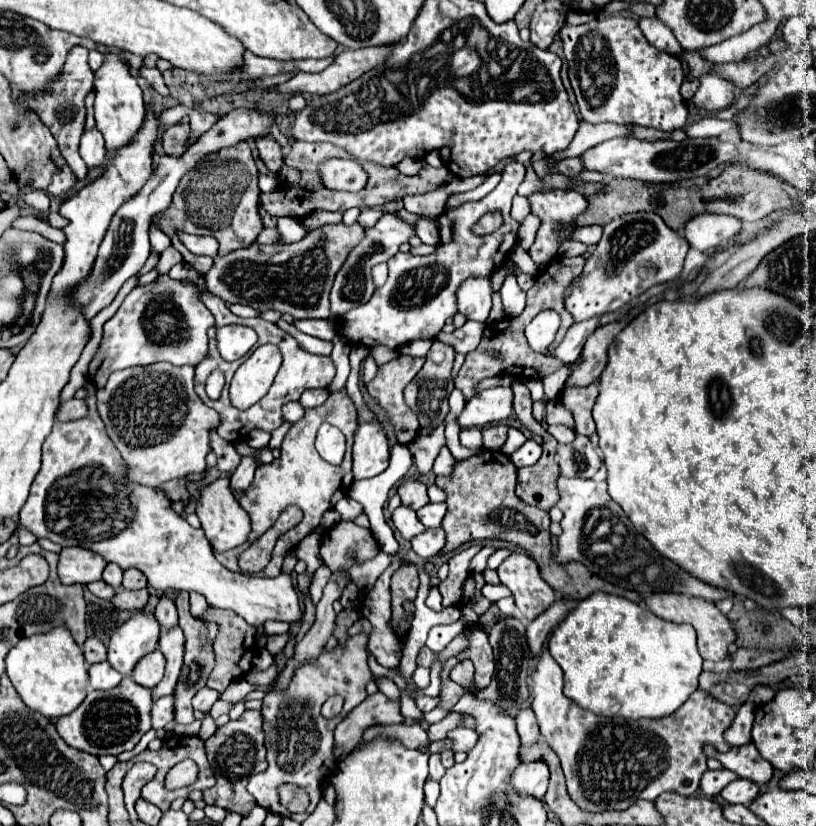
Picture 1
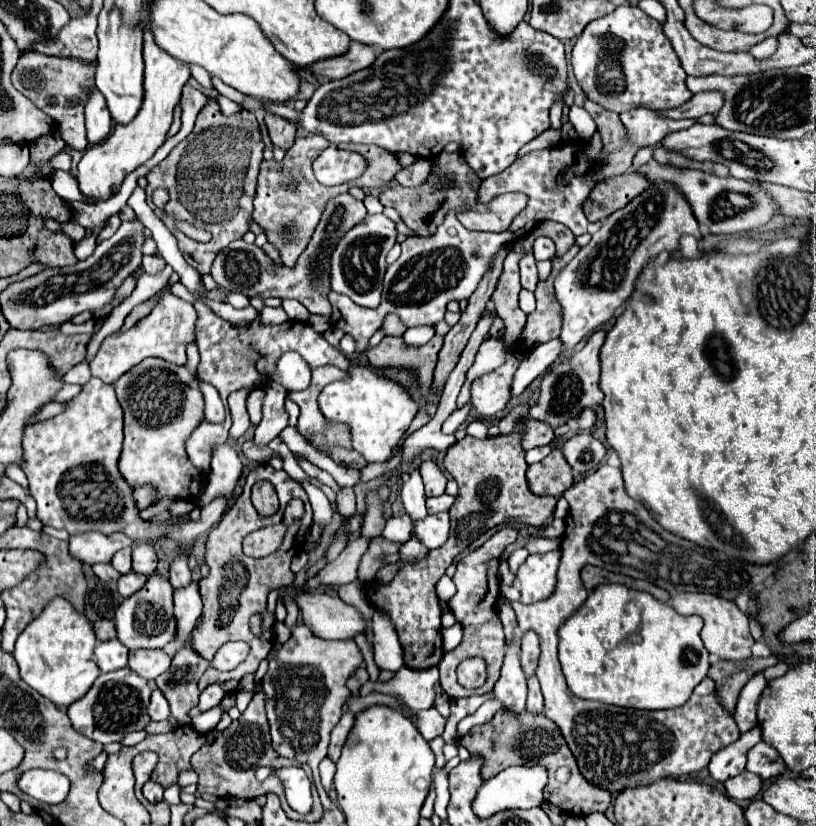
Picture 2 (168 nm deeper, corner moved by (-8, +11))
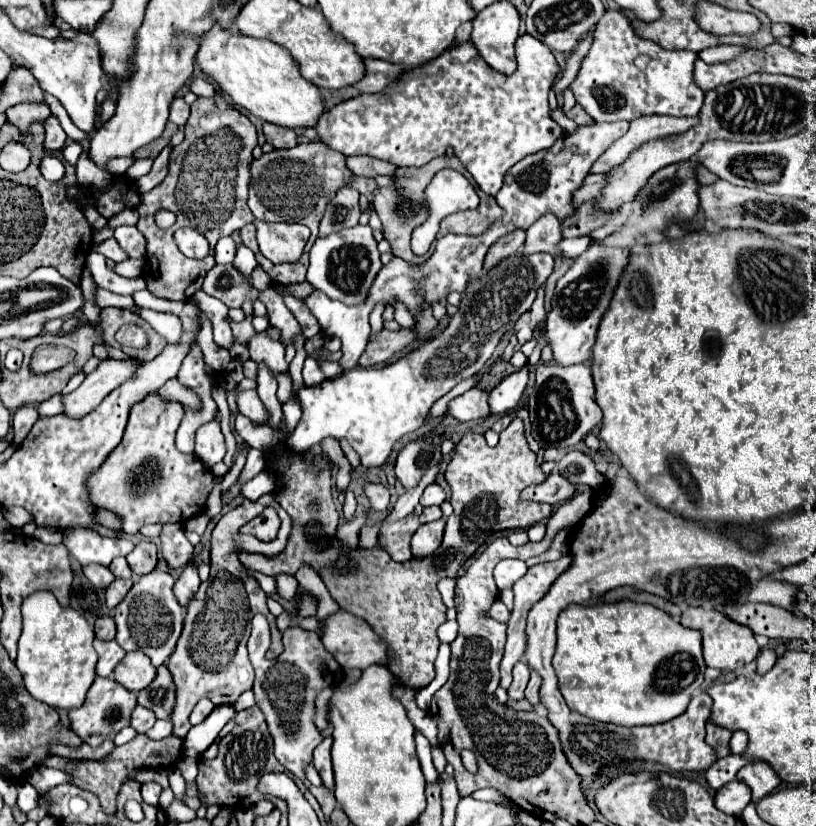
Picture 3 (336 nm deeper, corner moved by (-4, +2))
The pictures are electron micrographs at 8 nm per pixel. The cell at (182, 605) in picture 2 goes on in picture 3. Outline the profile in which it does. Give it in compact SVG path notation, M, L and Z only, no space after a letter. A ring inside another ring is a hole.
M192 565L184 567L182 575L178 577L178 581L174 585L174 595L180 603L180 607L184 607L184 609L188 607L188 603L194 599L196 591L198 591L198 585L200 585L200 577L198 577L196 567L192 567Z

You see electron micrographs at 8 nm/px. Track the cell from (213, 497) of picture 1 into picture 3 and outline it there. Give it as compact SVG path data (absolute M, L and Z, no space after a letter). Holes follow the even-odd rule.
M210 421L196 431L196 457L204 465L214 465L224 459L224 435L218 421Z

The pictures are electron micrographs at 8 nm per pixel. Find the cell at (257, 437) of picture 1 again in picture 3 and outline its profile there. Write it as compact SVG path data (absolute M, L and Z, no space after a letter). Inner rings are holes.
M236 415L236 431L250 447L264 449L264 443L268 439L268 429L264 425L254 427L246 415Z

